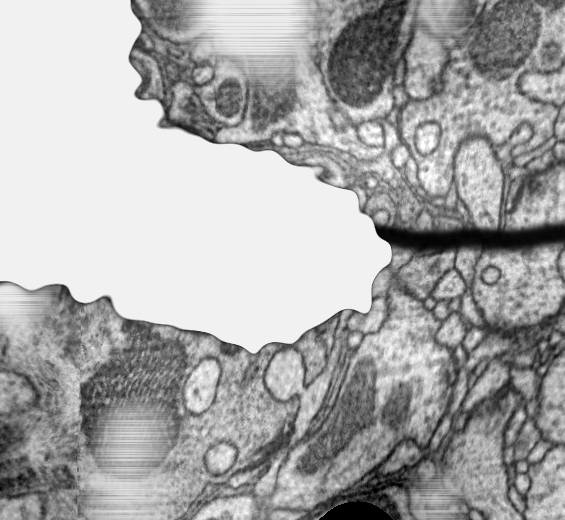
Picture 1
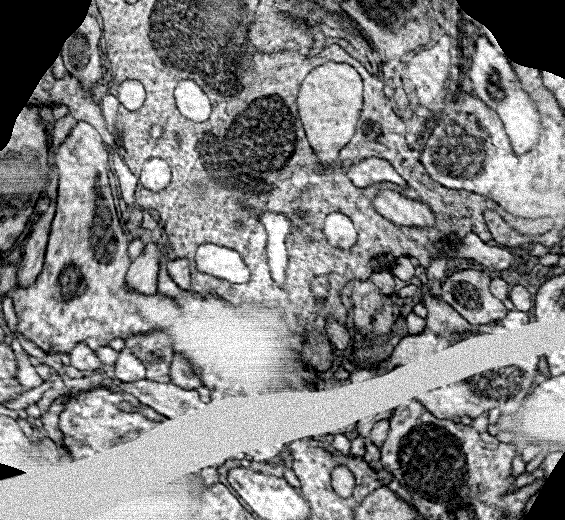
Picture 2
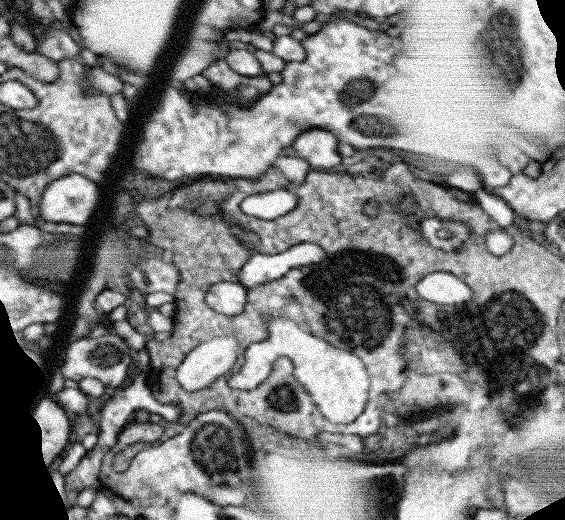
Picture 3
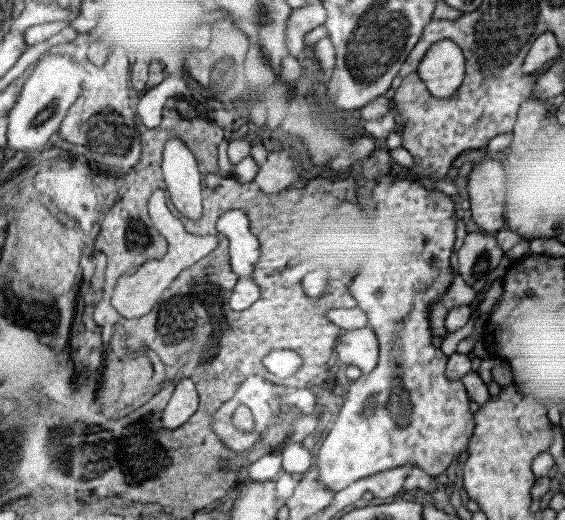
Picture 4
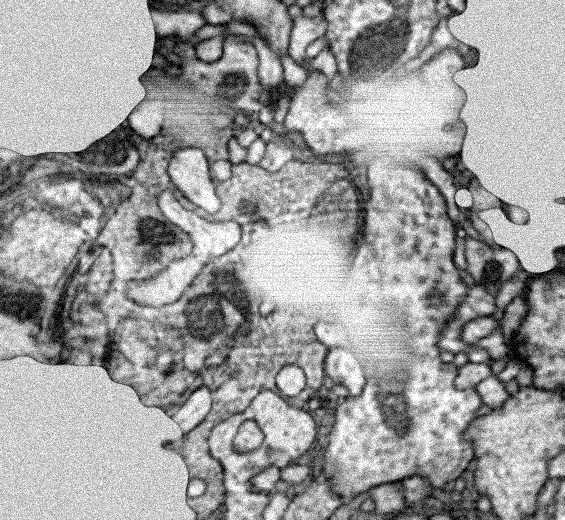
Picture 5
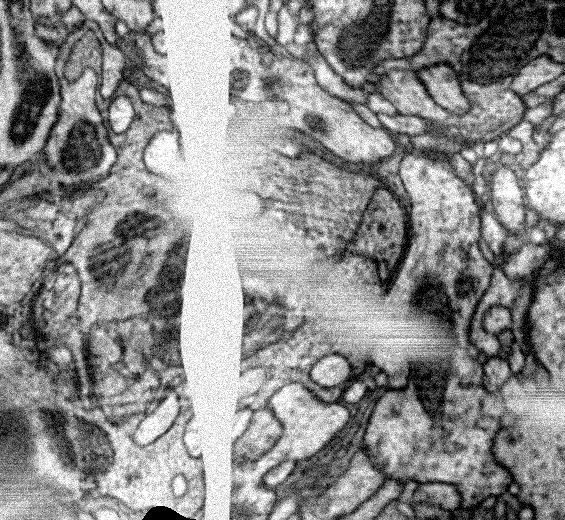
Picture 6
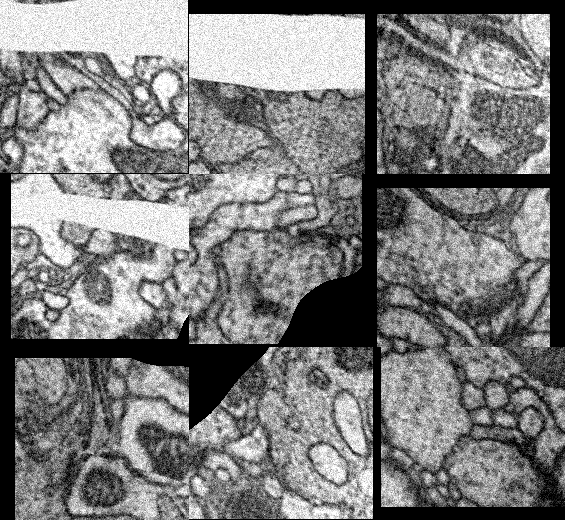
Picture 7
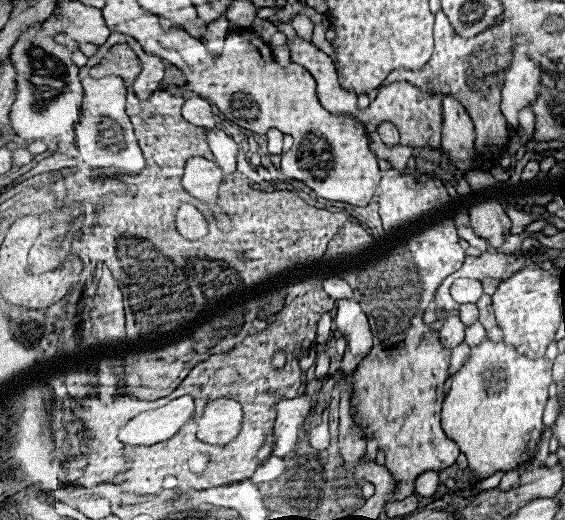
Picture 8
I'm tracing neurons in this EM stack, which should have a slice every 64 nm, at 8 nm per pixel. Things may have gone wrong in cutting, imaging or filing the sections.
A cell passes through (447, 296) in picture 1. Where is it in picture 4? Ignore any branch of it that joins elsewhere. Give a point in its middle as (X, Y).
(460, 316)

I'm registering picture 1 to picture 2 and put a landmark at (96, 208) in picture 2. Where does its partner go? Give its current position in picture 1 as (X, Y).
(346, 426)

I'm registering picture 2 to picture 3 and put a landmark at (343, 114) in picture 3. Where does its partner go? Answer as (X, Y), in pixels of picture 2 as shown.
(105, 274)

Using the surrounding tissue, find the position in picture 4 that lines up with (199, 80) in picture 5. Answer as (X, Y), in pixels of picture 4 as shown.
(194, 66)

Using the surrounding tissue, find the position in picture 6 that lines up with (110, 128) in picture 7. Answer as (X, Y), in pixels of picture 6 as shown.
(407, 413)

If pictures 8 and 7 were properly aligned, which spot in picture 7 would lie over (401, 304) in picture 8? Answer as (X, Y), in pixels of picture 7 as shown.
(535, 359)

